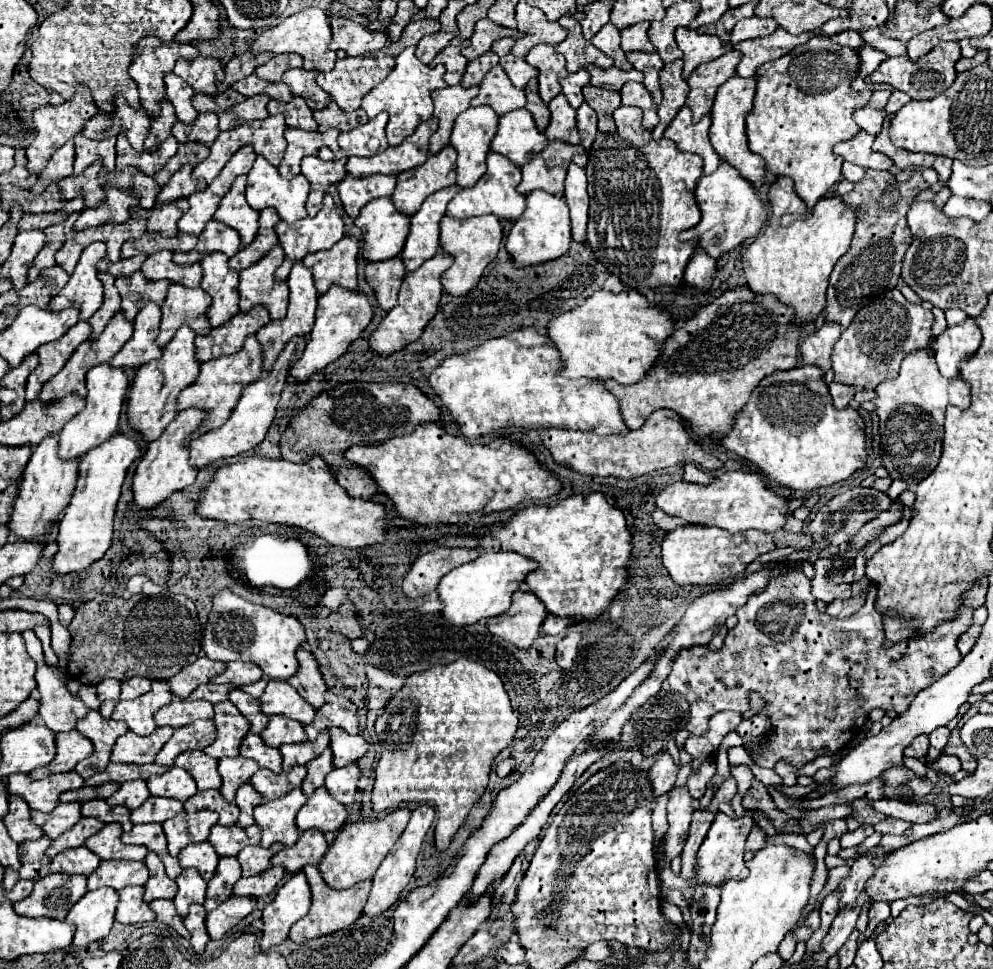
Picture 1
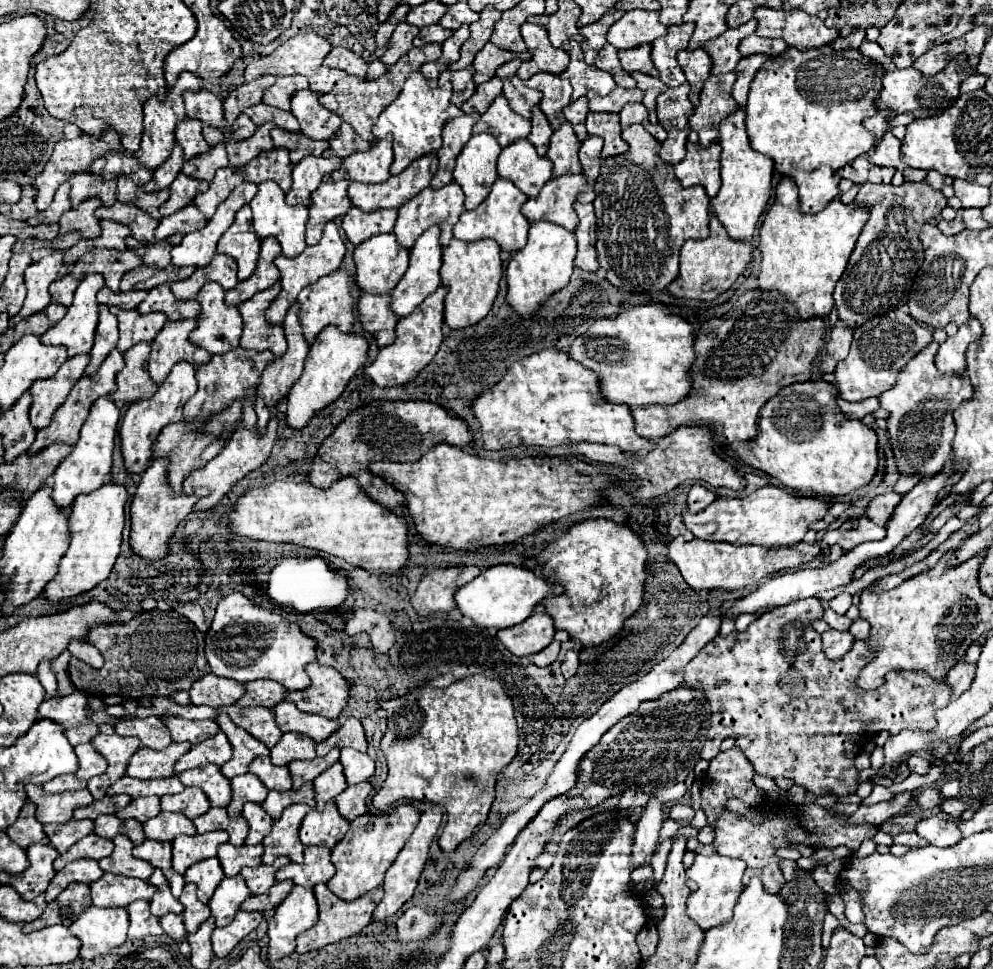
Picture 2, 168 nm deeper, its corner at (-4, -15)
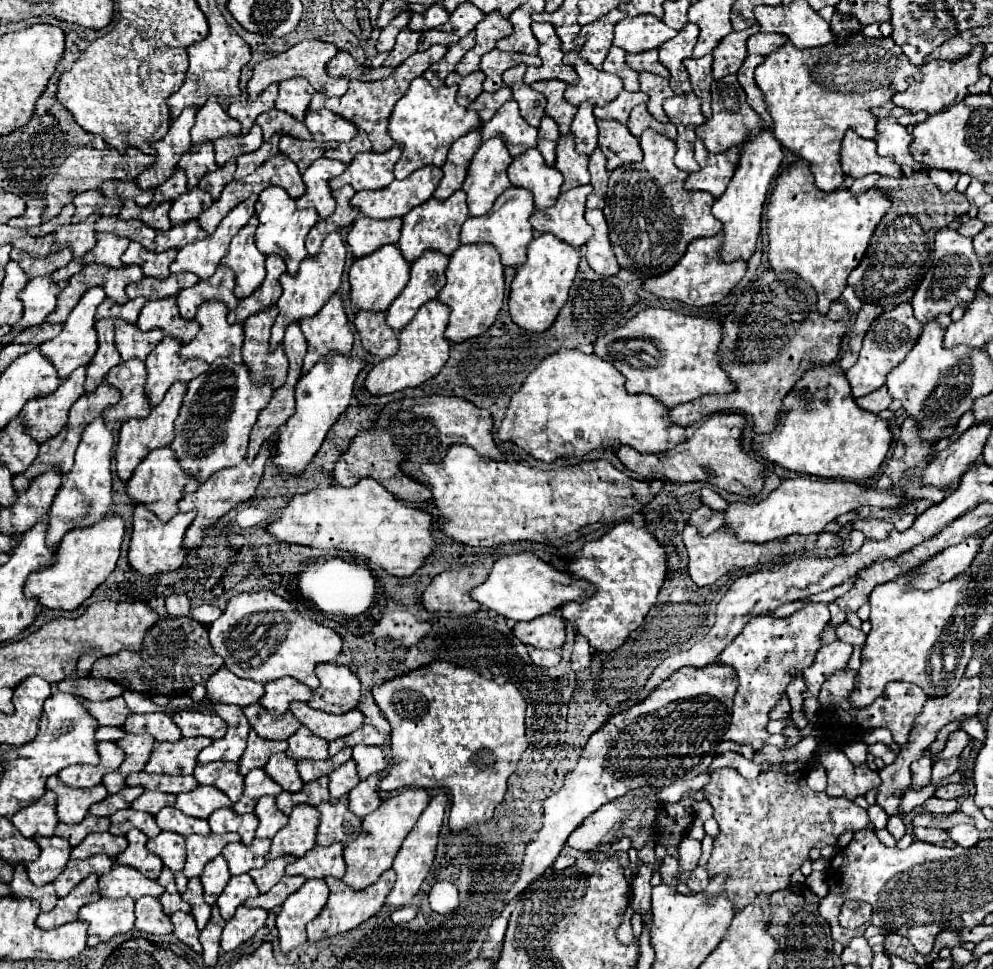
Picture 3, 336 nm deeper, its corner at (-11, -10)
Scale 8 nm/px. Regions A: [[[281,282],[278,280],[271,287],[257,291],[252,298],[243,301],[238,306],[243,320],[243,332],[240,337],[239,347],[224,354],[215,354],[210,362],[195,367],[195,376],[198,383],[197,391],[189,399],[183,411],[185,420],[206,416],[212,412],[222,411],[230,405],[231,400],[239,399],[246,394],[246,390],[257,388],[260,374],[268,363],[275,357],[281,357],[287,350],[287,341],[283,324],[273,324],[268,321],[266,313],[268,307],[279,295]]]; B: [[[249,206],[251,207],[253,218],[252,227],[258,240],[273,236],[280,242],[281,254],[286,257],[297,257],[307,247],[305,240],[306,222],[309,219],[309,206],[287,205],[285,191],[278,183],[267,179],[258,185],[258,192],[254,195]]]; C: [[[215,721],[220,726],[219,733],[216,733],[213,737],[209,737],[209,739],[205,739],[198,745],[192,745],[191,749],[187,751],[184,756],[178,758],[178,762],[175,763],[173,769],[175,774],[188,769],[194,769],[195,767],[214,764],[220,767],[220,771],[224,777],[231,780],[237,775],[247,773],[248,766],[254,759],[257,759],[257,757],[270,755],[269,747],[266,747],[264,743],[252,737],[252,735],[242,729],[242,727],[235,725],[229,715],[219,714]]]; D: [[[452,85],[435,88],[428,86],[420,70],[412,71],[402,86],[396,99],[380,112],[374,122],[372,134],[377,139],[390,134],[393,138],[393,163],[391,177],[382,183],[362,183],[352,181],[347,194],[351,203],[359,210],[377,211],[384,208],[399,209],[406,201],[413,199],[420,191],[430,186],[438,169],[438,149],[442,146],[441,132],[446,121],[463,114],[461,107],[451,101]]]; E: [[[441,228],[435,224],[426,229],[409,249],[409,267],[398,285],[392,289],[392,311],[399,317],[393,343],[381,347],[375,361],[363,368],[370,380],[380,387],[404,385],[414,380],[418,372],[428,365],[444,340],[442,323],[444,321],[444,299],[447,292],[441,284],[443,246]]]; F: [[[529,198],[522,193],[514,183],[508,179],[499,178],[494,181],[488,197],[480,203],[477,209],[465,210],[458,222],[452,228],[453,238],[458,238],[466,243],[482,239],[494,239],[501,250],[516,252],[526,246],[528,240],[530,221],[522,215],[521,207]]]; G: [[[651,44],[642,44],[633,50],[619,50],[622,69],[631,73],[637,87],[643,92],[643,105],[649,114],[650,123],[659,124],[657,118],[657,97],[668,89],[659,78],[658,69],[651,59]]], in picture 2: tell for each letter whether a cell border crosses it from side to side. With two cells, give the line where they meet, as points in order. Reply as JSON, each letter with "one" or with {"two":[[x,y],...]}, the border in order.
{"A":{"two":[[239,346],[241,345],[253,350],[268,349],[275,356]]},"B":"one","C":{"two":[[220,730],[225,735],[232,750],[231,756],[220,767]]},"D":{"two":[[436,152],[431,151],[418,156],[400,172],[391,175]]},"E":{"two":[[440,283],[408,314],[399,318]]},"F":"one","G":{"two":[[631,74],[635,71],[641,71],[658,76]]}}

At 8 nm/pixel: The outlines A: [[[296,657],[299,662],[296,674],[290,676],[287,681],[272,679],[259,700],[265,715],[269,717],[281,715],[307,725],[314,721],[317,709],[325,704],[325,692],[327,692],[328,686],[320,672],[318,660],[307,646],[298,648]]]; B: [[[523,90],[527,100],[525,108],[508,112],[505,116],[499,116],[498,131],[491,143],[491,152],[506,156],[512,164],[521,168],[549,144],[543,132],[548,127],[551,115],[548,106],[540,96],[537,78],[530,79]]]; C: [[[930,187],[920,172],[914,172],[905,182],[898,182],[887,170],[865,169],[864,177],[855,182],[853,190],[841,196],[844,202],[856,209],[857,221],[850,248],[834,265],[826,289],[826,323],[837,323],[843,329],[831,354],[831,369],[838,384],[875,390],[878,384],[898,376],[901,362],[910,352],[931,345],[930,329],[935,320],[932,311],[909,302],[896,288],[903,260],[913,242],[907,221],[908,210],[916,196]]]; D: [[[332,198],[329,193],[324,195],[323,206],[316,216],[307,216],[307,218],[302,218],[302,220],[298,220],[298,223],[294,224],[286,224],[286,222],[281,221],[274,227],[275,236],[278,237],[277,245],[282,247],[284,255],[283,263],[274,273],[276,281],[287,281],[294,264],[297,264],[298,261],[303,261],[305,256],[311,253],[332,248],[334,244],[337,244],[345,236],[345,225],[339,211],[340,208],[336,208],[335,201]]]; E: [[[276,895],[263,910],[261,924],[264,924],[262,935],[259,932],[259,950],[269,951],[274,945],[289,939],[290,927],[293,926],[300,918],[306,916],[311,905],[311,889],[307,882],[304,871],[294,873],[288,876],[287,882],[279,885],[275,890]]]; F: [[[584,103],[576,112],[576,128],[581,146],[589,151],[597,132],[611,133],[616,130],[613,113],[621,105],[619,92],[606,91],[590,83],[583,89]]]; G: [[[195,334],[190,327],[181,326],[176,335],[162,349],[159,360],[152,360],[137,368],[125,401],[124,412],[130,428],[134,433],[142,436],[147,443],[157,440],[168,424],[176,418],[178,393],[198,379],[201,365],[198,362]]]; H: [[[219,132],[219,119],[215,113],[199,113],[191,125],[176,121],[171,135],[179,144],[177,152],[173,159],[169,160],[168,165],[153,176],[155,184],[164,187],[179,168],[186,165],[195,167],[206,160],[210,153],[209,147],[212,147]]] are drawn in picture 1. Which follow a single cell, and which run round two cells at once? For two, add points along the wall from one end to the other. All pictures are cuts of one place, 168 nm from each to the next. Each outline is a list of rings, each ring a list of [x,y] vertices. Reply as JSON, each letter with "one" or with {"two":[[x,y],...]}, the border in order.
{"A":{"two":[[287,680],[301,695],[316,709]]},"B":{"two":[[525,108],[531,115],[535,126],[542,132]]},"C":{"two":[[895,288],[892,287],[881,295],[875,296],[853,316],[843,329]]},"D":"one","E":"one","F":{"two":[[584,103],[589,106],[596,116],[597,128],[599,130]]},"G":"one","H":{"two":[[179,144],[187,141],[197,141],[204,143],[208,147]]}}

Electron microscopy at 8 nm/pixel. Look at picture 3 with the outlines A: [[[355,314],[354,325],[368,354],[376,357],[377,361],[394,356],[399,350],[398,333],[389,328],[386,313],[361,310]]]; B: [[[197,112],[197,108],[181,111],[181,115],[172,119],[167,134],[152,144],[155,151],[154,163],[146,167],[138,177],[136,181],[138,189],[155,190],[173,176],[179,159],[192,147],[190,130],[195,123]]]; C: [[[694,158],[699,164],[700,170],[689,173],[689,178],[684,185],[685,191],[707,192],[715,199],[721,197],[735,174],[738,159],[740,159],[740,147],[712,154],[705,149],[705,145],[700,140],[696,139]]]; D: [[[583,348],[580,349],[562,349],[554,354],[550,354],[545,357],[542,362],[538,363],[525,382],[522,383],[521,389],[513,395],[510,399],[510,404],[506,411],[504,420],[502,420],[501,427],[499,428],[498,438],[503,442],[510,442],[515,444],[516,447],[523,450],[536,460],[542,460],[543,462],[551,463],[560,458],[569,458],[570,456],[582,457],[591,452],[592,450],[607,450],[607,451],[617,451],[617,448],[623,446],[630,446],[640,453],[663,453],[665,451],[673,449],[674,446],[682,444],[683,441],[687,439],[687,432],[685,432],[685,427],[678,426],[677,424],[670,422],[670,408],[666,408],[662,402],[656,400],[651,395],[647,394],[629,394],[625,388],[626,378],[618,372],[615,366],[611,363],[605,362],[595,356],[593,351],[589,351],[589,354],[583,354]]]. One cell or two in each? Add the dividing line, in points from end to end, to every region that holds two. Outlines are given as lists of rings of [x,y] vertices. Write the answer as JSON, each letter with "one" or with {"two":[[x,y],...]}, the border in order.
{"A":"one","B":"one","C":"one","D":"one"}

